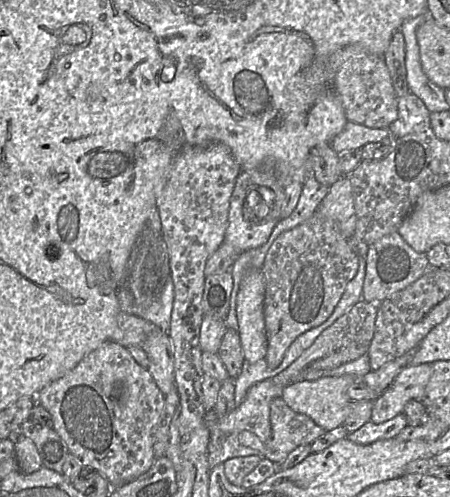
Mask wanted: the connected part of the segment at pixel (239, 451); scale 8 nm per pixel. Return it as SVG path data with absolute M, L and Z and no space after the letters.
M220 429L220 432L210 436L207 448L207 459L210 470L228 459L251 456L250 447L246 447L240 442L240 436L243 432L249 431L245 429L236 437L236 433L226 434Z

